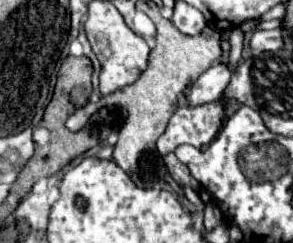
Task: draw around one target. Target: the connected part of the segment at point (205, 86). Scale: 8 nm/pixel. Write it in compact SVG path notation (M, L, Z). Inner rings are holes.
M214 63L198 81L192 85L188 95L188 105L204 105L218 101L222 97L224 87L230 83L232 69L226 63Z

